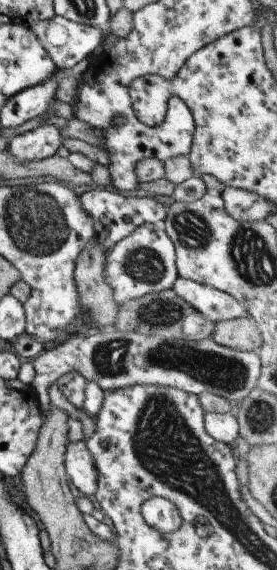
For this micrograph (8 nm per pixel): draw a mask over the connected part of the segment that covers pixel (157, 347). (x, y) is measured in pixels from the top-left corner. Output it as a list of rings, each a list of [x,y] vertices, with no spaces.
[[[115,328],[75,336],[53,349],[44,349],[31,362],[35,372],[32,386],[43,418],[51,407],[49,387],[65,372],[73,370],[81,372],[87,382],[96,381],[104,392],[143,384],[179,388],[195,395],[211,392],[237,402],[253,391],[261,373],[259,353],[219,345],[212,337],[191,341],[183,338],[165,340]]]

